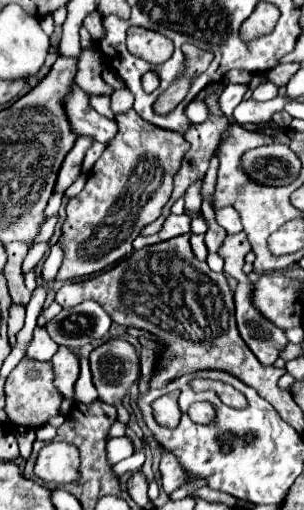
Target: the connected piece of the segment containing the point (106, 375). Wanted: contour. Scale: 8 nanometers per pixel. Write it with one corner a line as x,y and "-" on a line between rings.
111,338
91,352
93,384
99,400
119,408
119,420
129,422
129,412
121,406
123,396
139,378
139,362
135,348
119,338

